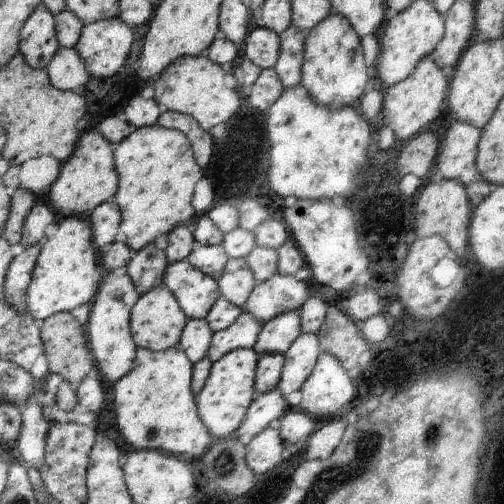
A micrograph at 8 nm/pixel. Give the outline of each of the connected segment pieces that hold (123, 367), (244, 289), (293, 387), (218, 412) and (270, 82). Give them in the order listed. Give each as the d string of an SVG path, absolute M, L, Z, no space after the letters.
M109 272L100 286L99 294L91 305L87 321L91 350L96 363L99 364L99 370L111 382L121 380L135 368L139 346L134 339L132 311L141 298L142 294L128 274L117 275Z
M230 258L218 283L222 296L243 309L259 282L247 259Z
M302 333L295 340L293 346L284 354L286 363L278 386L284 397L303 388L310 376L314 374L314 368L322 353L318 334Z
M237 349L221 357L213 366L203 390L197 395L198 411L215 439L227 439L242 426L257 396L255 388L258 362L262 354L255 349Z
M275 69L262 70L259 80L250 88L248 100L257 110L267 112L286 88Z

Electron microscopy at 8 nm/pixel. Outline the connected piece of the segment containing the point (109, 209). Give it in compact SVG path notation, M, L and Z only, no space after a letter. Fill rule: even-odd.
M114 199L94 208L90 217L91 224L94 224L95 242L102 250L122 238L122 212Z

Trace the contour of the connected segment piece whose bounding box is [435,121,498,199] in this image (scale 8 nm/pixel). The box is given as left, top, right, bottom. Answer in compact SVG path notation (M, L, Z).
M456 121L450 126L446 137L441 142L440 153L436 158L435 170L443 179L461 181L467 187L469 196L479 194L483 199L486 199L498 187L498 185L489 182L482 175L482 172L479 172L476 159L481 139L481 129L478 129L474 124Z

